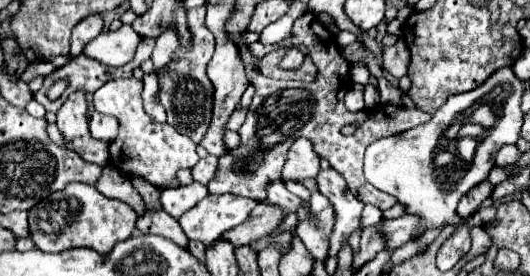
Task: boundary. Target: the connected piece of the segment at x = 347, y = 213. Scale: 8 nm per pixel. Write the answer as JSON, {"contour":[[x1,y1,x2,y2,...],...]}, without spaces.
{"contour":[[334,169,320,171,316,181,318,181,320,193,324,197,328,197,328,201,332,203,334,213,336,213,336,223,334,223,334,231,330,237,330,251,328,251,328,259,330,259,330,257,338,257,342,243,356,229,362,227,360,219,362,219,364,203,354,197,354,193,348,189,342,175,336,173]]}

